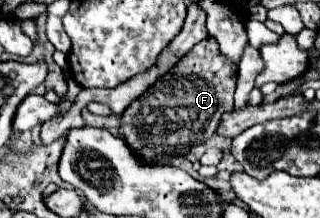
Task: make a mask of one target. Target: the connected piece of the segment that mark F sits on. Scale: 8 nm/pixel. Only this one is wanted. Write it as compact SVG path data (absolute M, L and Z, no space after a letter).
M213 37L203 39L197 43L185 57L179 59L179 63L169 69L169 73L161 75L141 97L137 97L123 113L121 113L121 123L119 123L119 133L129 145L129 149L143 161L157 165L157 159L173 157L173 155L183 155L191 147L205 143L211 139L219 127L221 115L225 111L233 109L233 93L235 93L235 81L237 81L237 65L221 55L219 45Z

